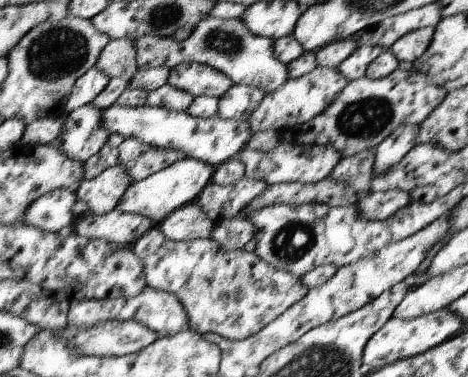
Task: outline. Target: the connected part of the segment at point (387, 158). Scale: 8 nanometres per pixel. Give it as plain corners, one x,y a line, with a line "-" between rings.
416,125
399,126
393,130
383,142
374,148
374,162
372,172
383,174
389,172
393,164
397,164
405,153
417,142
416,135
418,127

